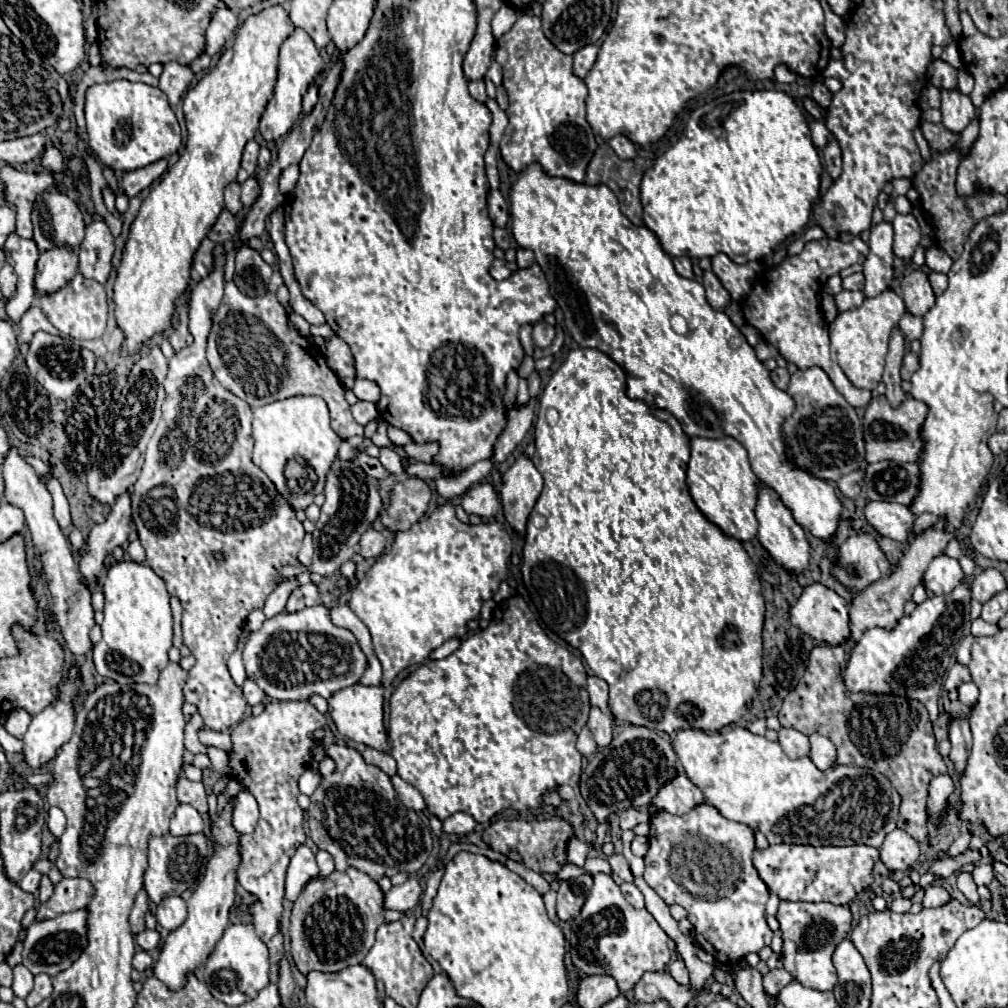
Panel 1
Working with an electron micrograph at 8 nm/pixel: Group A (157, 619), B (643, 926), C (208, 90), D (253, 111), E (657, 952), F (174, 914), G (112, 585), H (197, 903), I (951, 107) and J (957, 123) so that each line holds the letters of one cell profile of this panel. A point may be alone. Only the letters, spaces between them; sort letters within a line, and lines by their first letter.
A G
B E
C D
F
H
I J

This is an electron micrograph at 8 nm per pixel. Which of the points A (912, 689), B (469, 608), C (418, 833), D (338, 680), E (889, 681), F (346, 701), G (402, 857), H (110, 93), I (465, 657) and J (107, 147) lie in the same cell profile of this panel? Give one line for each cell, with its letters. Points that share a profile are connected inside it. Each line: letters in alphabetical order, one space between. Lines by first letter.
A E
B
C G
D
F
H J
I

